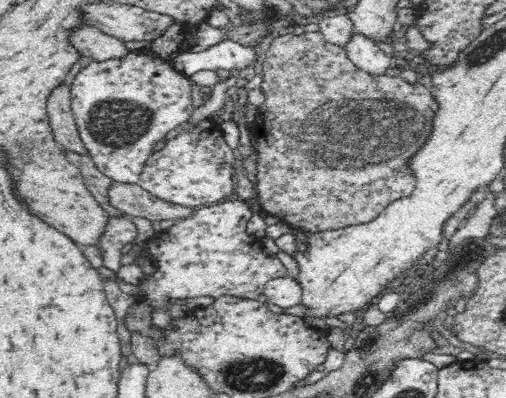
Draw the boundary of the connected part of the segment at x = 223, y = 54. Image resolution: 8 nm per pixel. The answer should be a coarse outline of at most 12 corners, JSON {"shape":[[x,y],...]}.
{"shape":[[234,41],[204,53],[186,53],[172,66],[186,76],[201,70],[245,71],[259,61],[257,51]]}

